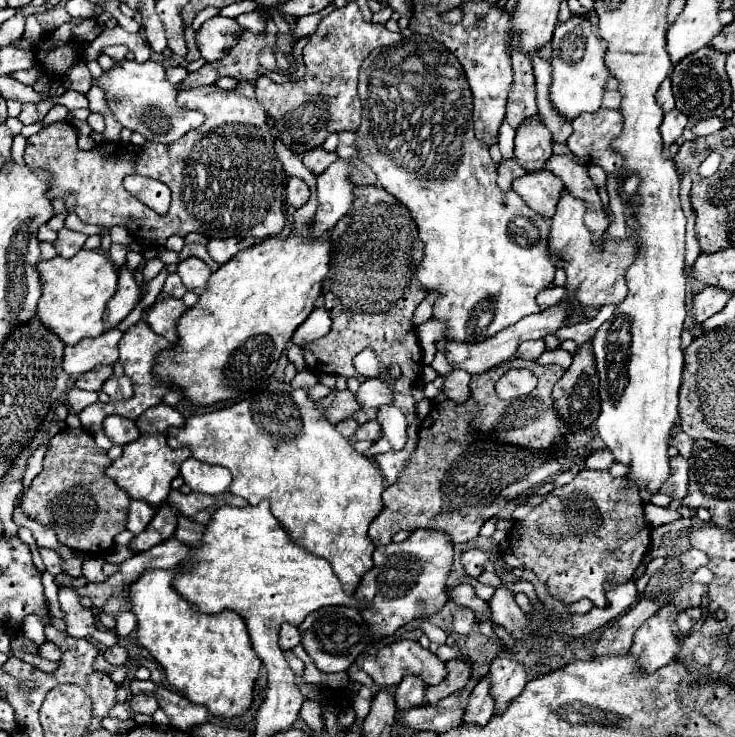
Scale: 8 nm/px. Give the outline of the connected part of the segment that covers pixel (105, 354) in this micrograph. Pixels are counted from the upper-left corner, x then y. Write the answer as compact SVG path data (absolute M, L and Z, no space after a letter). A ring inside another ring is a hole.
M113 327L111 331L93 337L93 339L81 339L77 345L67 345L63 351L63 367L69 375L81 375L91 371L95 365L113 365L119 357L117 343L121 339L121 331Z

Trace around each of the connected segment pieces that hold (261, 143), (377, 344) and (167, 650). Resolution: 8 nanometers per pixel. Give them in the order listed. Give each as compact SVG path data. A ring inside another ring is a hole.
M239 81L239 87L235 91L223 91L217 87L197 87L187 89L177 95L177 105L185 109L201 109L205 115L205 121L199 129L185 133L181 139L177 139L171 145L163 143L97 143L89 151L81 151L77 147L77 131L69 121L55 121L49 127L43 127L37 135L27 139L25 149L25 161L33 169L49 171L53 175L53 183L46 194L51 197L63 199L65 195L75 197L75 215L93 225L101 227L125 227L127 231L133 231L133 237L137 237L145 247L161 249L165 247L165 241L171 235L185 237L189 233L203 233L207 237L227 239L227 237L255 237L257 241L265 241L269 237L275 237L285 227L283 217L283 167L275 155L273 139L267 127L267 113L261 107L261 103L255 99L255 87L251 81ZM133 173L145 173L148 177L161 180L171 193L171 209L165 215L157 215L155 211L149 211L149 207L143 207L141 201L137 201L133 195L129 195L123 187L123 177Z
M377 185L355 187L353 195L355 199L349 215L329 231L331 261L323 281L323 307L331 315L333 325L323 339L303 347L305 361L315 375L327 373L363 381L365 377L353 367L353 357L371 347L383 365L397 363L403 369L401 379L393 381L393 405L401 409L409 425L413 425L417 415L411 387L423 369L423 363L419 363L423 353L411 317L415 307L425 299L415 277L415 265L423 255L423 243L407 207L385 189Z
M151 569L145 571L143 577L131 585L129 597L133 605L133 613L137 617L137 641L141 647L145 647L151 657L163 667L167 683L175 687L183 697L187 697L195 705L207 707L207 711L213 717L241 717L253 701L253 685L261 669L261 661L257 659L251 639L247 633L247 627L243 623L243 617L235 611L221 611L215 615L207 615L199 611L193 603L185 601L177 591L173 589L173 573L177 569L165 571L165 569Z

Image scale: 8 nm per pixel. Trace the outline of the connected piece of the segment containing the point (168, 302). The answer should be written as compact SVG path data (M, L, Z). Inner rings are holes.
M161 297L155 301L155 305L147 311L147 323L149 327L169 339L169 343L175 343L177 341L177 335L175 335L175 325L179 321L179 317L185 313L185 305L181 299L173 299L173 297Z

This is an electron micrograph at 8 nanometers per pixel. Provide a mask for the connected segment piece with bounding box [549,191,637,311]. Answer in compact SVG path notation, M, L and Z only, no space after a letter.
M563 191L549 227L549 251L553 251L553 255L565 261L563 269L567 273L567 281L565 281L567 295L561 303L565 303L569 311L573 309L573 303L581 303L585 307L603 307L603 305L619 303L621 299L625 299L627 295L625 269L633 263L633 257L637 255L636 236L621 243L615 243L613 239L609 239L605 243L605 249L597 251L597 247L591 243L589 229L583 225L585 207L587 207L585 201L575 199L569 191Z

